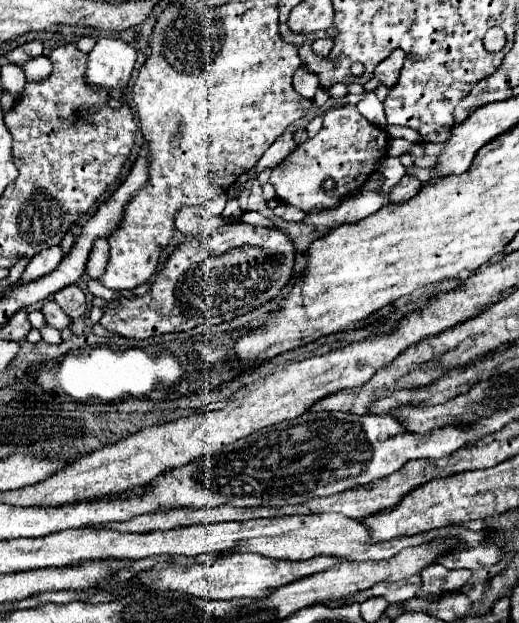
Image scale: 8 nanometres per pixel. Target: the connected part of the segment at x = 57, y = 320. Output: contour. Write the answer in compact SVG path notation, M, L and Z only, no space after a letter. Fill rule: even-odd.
M52 299L44 301L44 305L42 305L42 315L44 315L46 323L50 323L52 327L56 327L58 331L60 331L60 329L66 329L66 327L70 325L68 315L66 315Z

